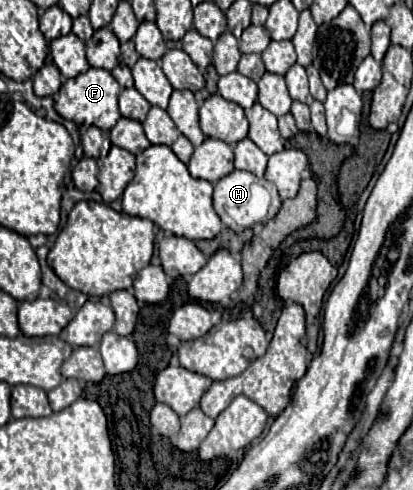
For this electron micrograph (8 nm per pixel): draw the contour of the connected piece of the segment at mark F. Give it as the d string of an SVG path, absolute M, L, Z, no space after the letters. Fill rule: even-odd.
M89 68L87 72L69 78L61 90L55 96L55 110L65 118L73 120L77 126L97 126L101 130L111 130L115 122L121 118L117 96L121 92L121 86L117 86L117 80L111 76L109 70L101 68Z

